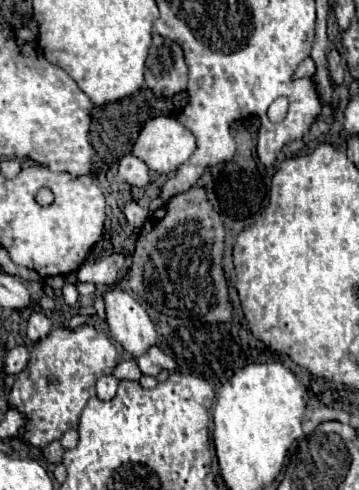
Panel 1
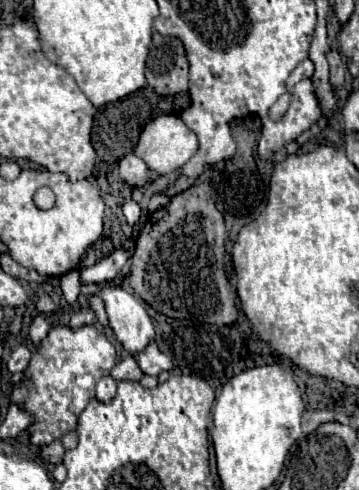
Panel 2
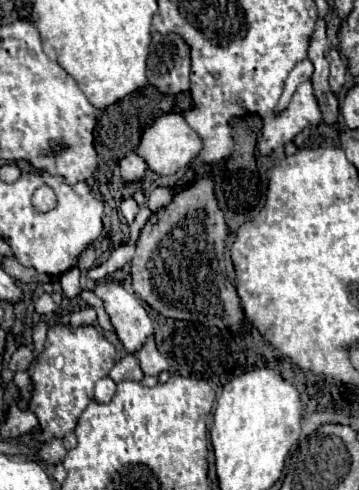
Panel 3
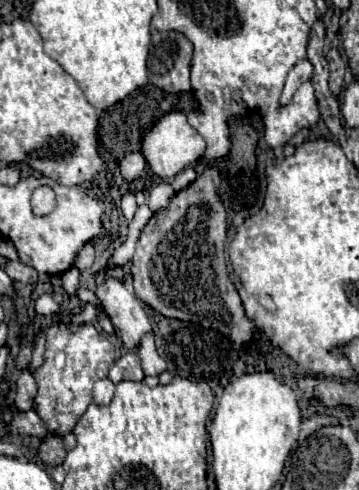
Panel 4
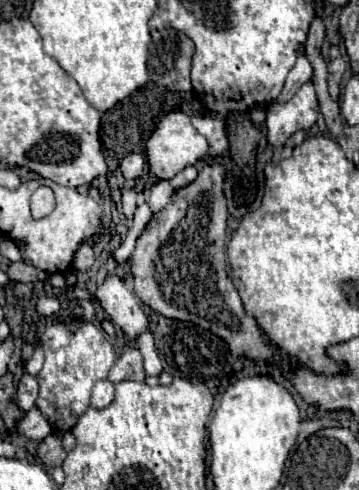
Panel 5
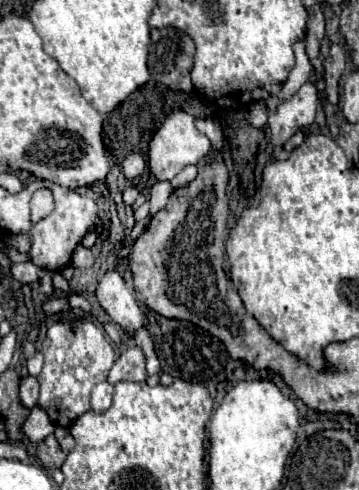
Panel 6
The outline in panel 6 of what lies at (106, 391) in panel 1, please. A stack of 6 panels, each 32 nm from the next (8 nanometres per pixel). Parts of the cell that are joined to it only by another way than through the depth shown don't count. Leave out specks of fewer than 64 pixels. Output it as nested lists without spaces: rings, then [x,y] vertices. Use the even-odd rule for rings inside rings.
[[[100,382],[94,386],[92,398],[90,398],[94,412],[106,412],[112,406],[112,390],[114,388],[108,382]]]

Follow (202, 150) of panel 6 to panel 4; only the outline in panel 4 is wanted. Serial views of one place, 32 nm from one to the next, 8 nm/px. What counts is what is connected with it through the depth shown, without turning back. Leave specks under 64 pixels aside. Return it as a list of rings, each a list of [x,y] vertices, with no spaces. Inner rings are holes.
[[[183,112],[164,114],[142,140],[142,154],[150,170],[160,178],[172,178],[184,168],[194,166],[204,156],[204,148],[206,148],[206,140],[188,124],[188,118]]]

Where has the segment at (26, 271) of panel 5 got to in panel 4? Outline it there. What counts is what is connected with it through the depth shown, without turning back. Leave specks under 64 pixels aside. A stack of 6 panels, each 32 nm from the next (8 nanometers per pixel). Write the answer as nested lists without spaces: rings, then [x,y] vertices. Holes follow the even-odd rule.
[[[8,262],[6,264],[6,272],[12,280],[16,282],[24,282],[24,284],[36,284],[40,274],[32,268],[32,266],[26,266],[22,262]]]

